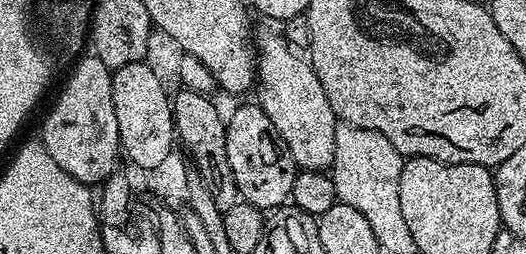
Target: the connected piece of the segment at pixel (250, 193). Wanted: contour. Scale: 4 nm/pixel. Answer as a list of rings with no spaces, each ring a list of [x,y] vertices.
[[[256,102],[245,103],[228,112],[225,136],[227,165],[231,165],[238,196],[244,202],[262,209],[286,206],[290,202],[299,168],[291,157],[291,149],[287,149],[283,137],[279,137],[279,129],[271,125],[271,117],[267,117]]]

